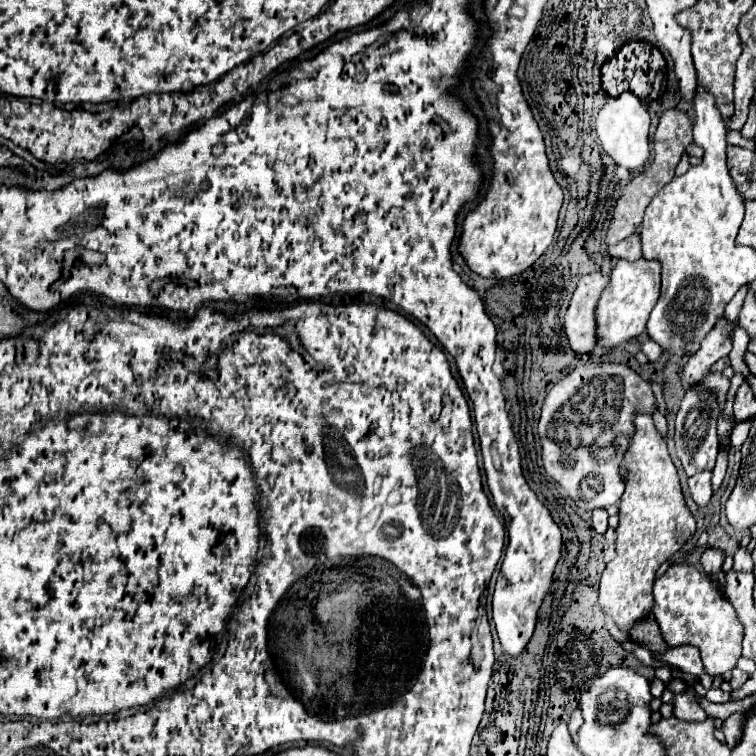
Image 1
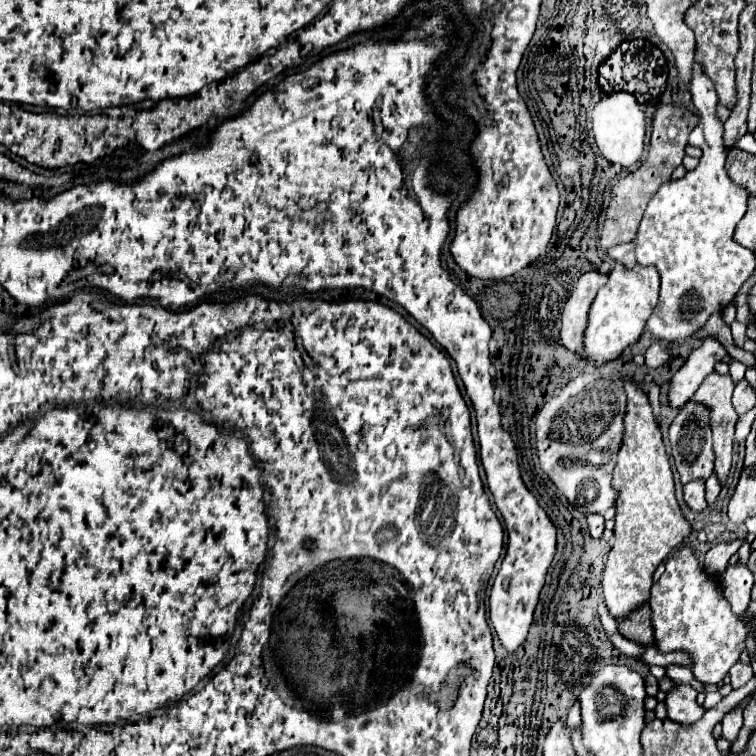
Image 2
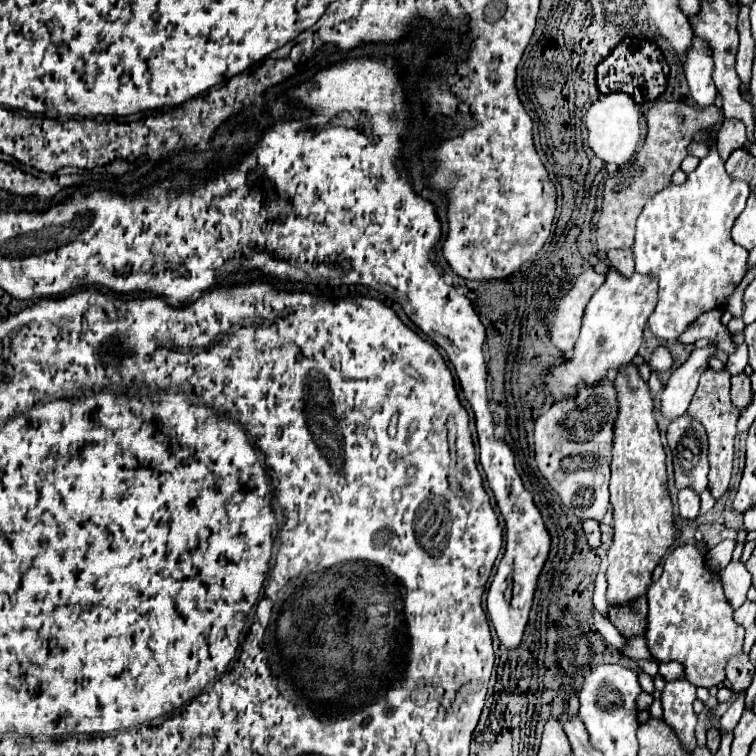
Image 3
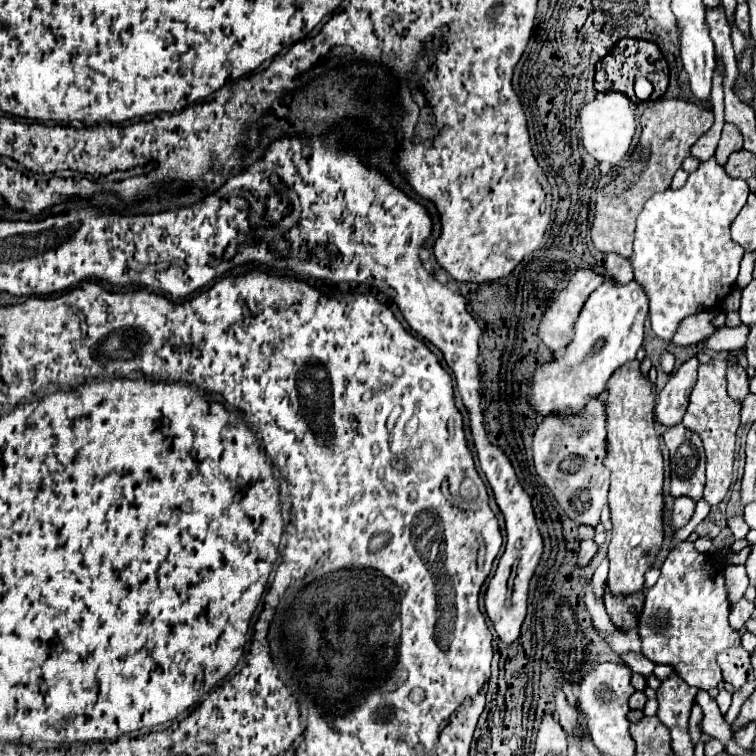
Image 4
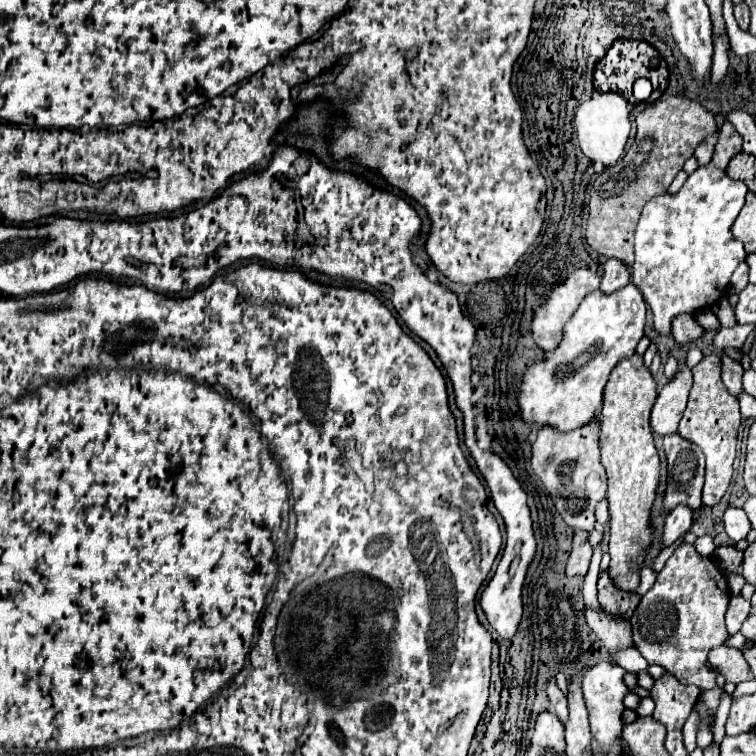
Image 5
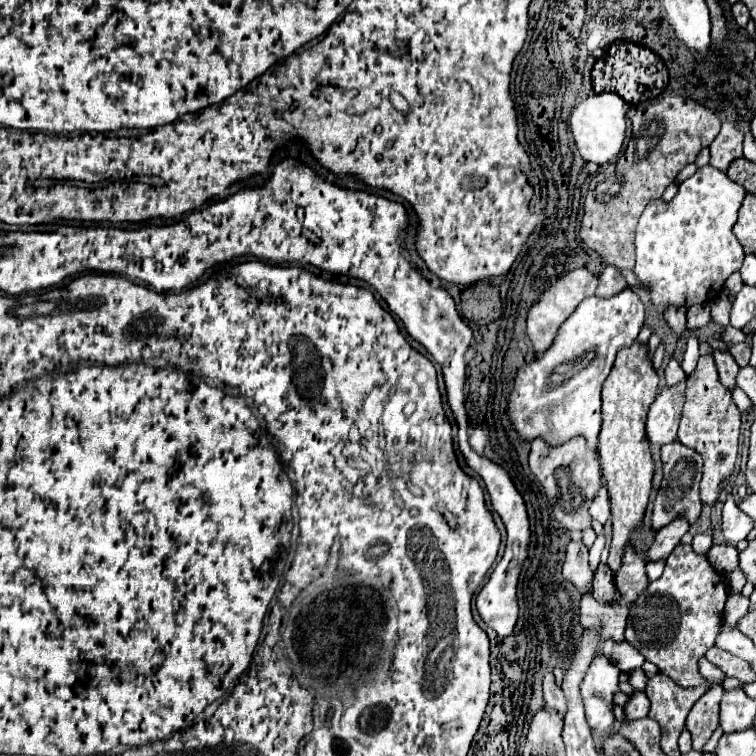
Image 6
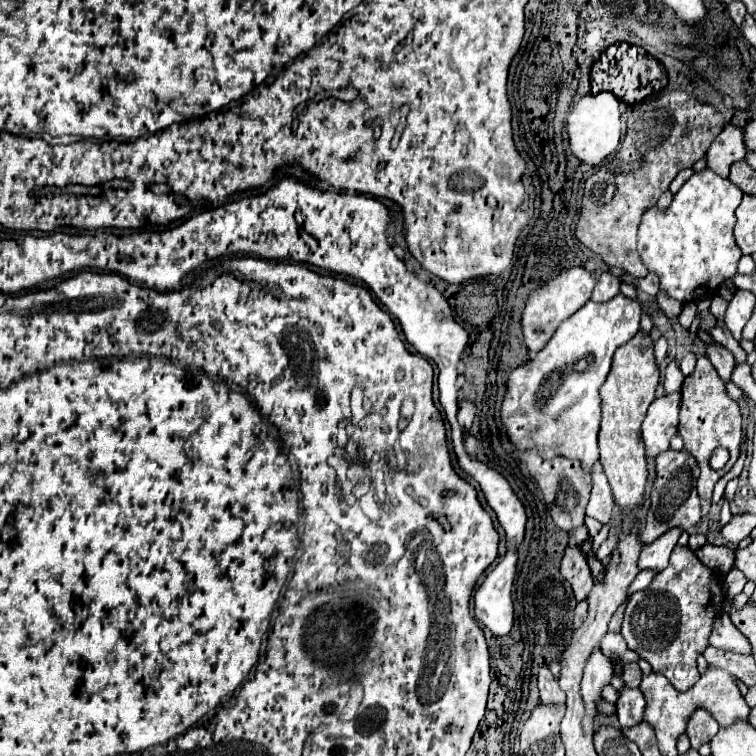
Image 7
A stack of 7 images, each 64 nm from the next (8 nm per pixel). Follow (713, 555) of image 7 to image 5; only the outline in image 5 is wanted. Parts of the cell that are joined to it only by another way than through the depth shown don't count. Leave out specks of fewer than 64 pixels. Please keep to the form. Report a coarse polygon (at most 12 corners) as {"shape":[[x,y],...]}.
{"shape":[[720,546],[714,558],[724,572],[736,570],[743,562],[742,550]]}

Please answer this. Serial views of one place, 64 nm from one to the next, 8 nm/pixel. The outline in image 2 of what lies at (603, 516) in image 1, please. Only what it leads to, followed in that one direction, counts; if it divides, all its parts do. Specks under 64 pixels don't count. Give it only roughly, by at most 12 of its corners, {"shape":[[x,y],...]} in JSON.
{"shape":[[590,514],[588,526],[592,538],[602,538],[604,516]]}

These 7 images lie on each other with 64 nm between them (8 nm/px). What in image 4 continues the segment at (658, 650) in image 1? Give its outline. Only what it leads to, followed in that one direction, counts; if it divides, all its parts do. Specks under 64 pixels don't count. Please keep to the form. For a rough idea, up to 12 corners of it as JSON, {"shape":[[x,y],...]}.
{"shape":[[644,592],[612,596],[604,606],[616,628],[638,628]]}

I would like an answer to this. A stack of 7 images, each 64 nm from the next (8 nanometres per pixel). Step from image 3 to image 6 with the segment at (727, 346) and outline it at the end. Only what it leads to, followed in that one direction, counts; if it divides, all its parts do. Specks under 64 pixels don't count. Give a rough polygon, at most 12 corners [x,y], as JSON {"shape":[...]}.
{"shape":[[672,308],[664,316],[674,334],[688,334],[686,312]]}

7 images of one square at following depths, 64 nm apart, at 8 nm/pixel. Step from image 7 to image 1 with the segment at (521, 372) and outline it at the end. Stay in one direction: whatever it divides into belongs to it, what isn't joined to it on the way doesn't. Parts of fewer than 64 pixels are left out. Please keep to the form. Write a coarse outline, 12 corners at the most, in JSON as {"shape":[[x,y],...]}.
{"shape":[[618,260],[596,306],[602,348],[646,330],[658,260]]}

